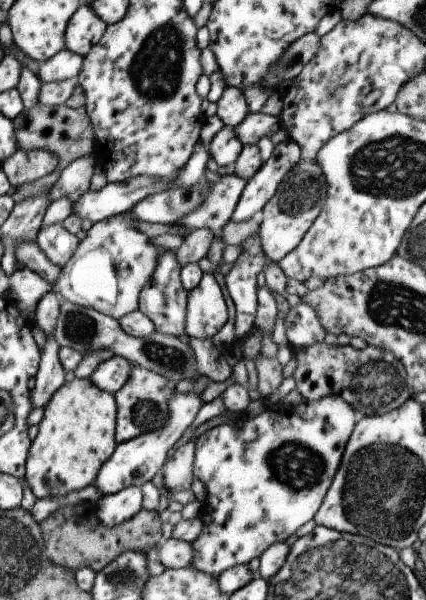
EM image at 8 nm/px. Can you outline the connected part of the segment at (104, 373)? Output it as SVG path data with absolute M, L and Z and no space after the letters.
M113 355L101 362L88 378L97 388L113 394L123 386L131 367L126 359Z

